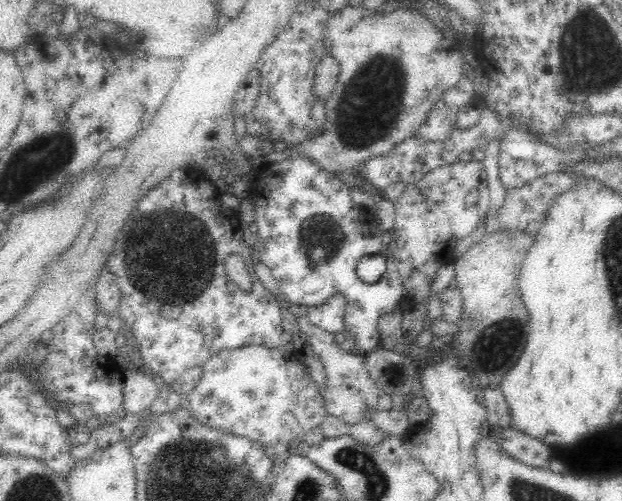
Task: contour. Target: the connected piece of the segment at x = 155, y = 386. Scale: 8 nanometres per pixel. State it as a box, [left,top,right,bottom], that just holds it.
[124,365,160,415]

